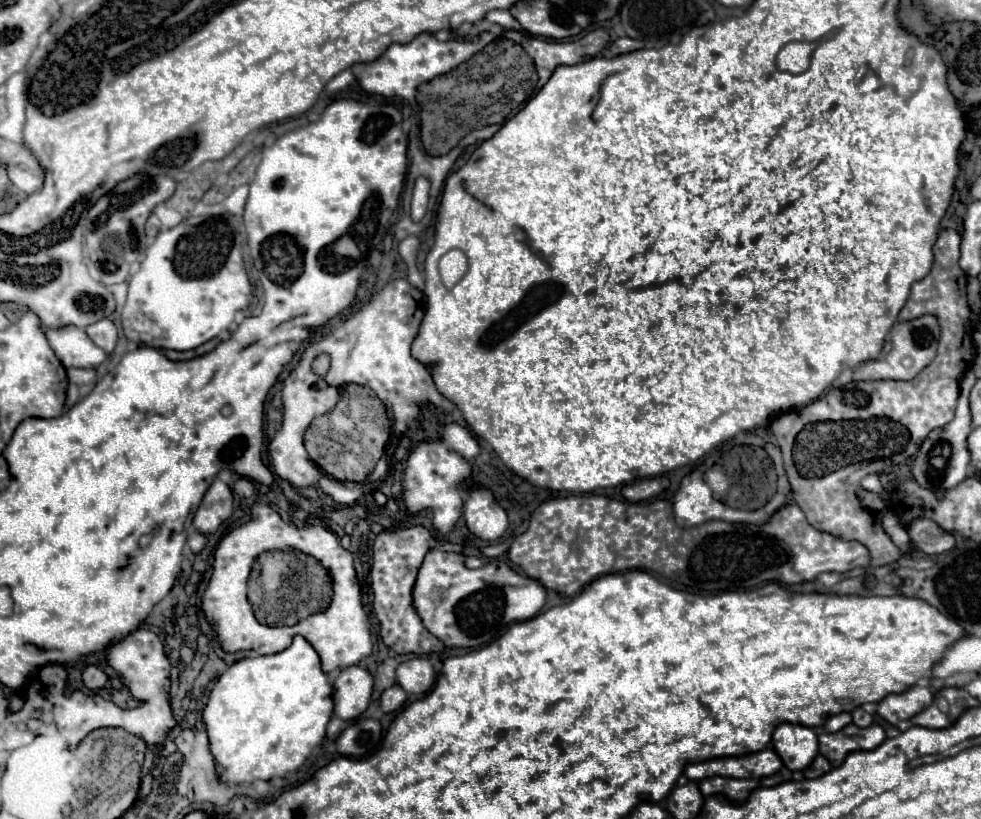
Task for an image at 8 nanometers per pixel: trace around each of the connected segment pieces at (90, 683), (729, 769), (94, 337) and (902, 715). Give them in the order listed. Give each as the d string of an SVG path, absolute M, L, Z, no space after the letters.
M86 666L82 672L82 682L90 690L100 690L100 688L110 688L110 678L96 666Z
M766 748L766 750L744 754L744 756L714 758L714 760L706 760L706 762L688 764L684 774L690 780L700 782L708 776L728 776L728 778L752 776L752 778L762 778L762 776L776 774L780 768L782 768L780 756L776 756L776 752L772 748Z
M102 318L102 320L86 326L86 334L90 336L90 340L92 340L96 346L100 346L102 350L106 350L108 354L114 350L116 340L118 340L116 326L114 326L108 318Z
M912 686L910 690L902 694L888 694L880 704L878 704L878 716L882 716L886 722L896 726L902 720L910 720L928 704L932 702L932 694L924 686Z

